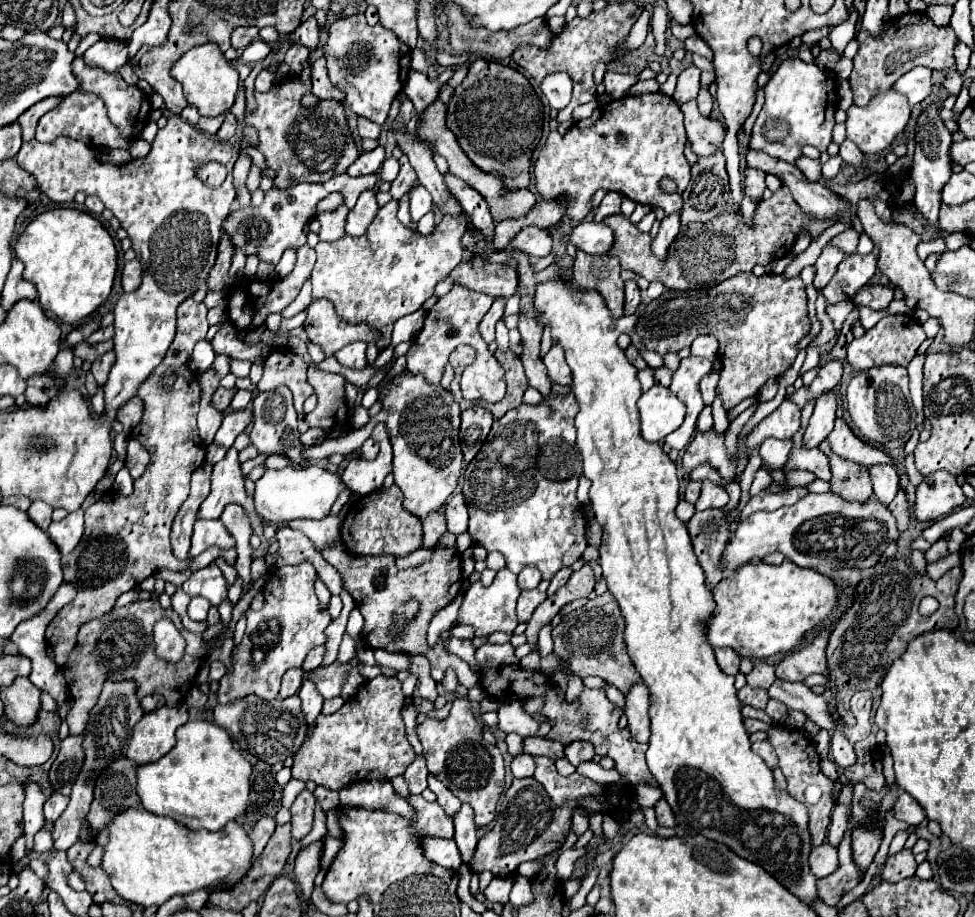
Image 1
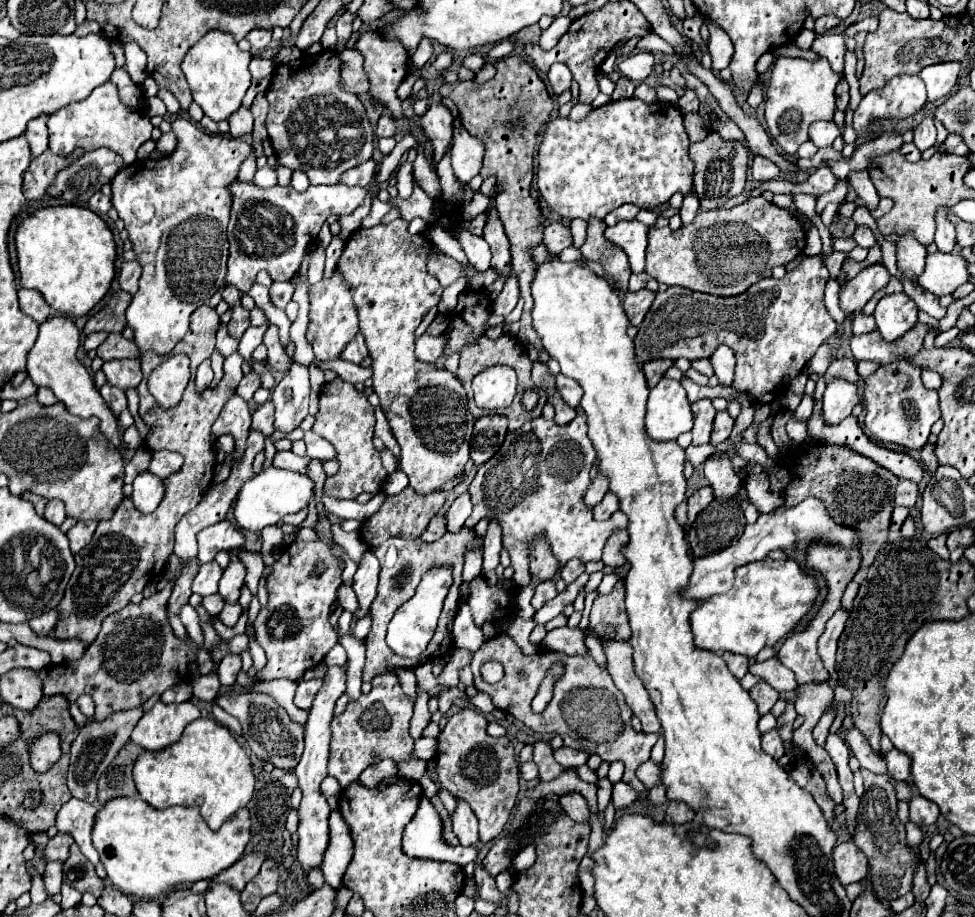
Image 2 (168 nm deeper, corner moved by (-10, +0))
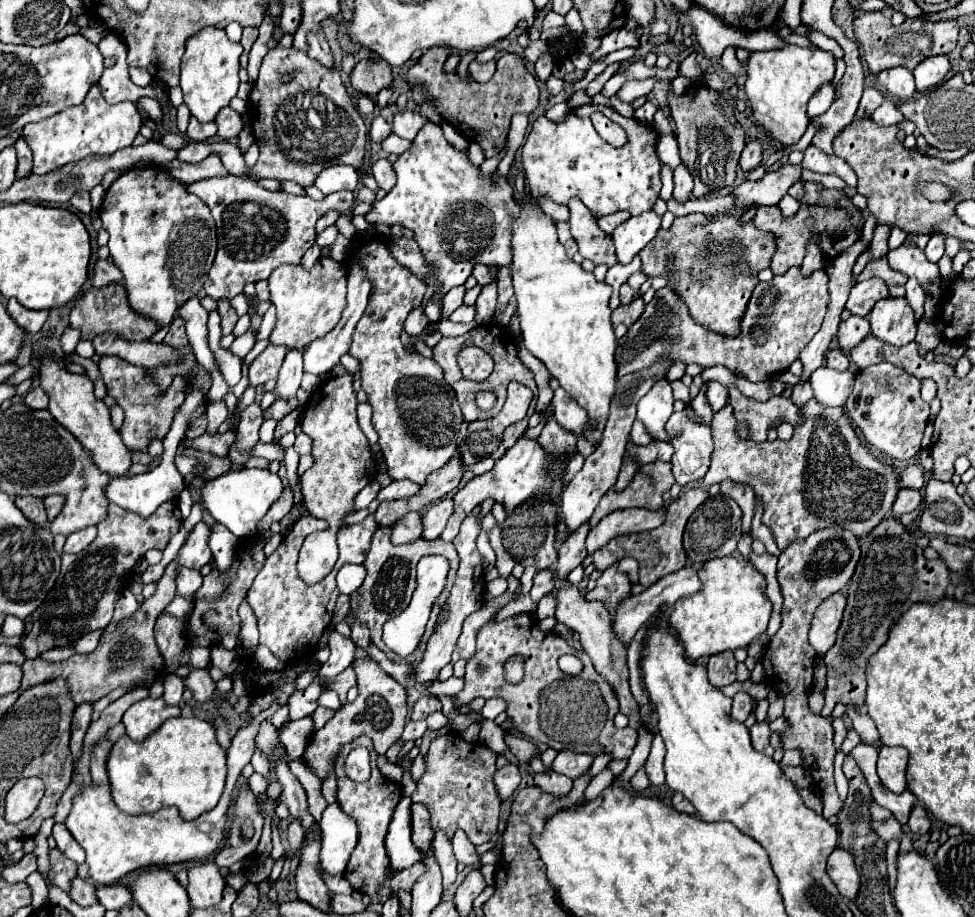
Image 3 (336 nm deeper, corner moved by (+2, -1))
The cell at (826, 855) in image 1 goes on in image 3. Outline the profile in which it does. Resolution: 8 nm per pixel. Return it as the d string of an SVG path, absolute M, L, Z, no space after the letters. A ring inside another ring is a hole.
M836 847L830 853L828 875L844 897L848 897L848 899L856 897L858 887L860 887L860 875L858 875L858 869L854 865L854 857L848 851Z

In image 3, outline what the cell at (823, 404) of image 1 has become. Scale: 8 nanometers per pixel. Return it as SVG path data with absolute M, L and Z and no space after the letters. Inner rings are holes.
M818 367L810 375L810 385L814 389L816 401L824 407L842 407L852 393L854 385L854 371L836 371L830 367Z

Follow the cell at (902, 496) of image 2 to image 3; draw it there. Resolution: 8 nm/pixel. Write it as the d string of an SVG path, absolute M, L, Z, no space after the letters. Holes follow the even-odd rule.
M902 487L902 489L900 489L900 493L896 495L894 505L892 505L892 515L898 519L900 515L914 511L914 509L920 505L920 501L922 501L920 491L914 491L914 489L904 489L904 487Z

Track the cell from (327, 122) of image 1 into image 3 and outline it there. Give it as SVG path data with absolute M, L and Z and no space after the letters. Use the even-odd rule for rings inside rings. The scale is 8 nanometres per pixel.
M290 47L290 49L272 49L272 51L268 51L268 55L264 57L262 67L260 67L260 75L258 75L256 83L254 83L254 89L252 89L250 97L248 97L248 119L250 119L252 135L256 137L256 143L258 143L258 147L260 147L260 159L258 159L258 163L250 169L252 175L256 175L256 177L278 179L278 181L290 179L290 181L294 181L294 183L298 183L298 185L304 187L304 185L312 185L314 179L318 177L318 173L320 173L322 169L330 167L330 165L346 163L346 165L352 165L354 169L360 169L360 165L362 165L362 159L364 159L364 145L366 145L366 125L364 125L364 119L360 117L360 113L356 111L356 107L354 107L350 95L346 93L346 87L344 87L342 81L340 81L340 71L338 71L336 67L324 67L320 61L310 59L306 53L302 53L302 51L294 49L294 47ZM292 67L294 67L294 77L292 77L290 81L282 81L282 75L292 73Z

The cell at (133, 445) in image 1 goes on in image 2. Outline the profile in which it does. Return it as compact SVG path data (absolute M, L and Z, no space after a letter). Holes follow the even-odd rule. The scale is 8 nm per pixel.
M160 450L160 452L154 452L152 454L152 462L150 462L150 472L152 474L158 474L162 478L168 478L170 474L178 472L184 464L184 458L180 458L180 454L174 454L174 452L168 452L168 450Z

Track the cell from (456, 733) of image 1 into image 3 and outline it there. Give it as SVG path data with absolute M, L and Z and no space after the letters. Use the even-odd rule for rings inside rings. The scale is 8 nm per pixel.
M440 733L432 743L430 749L426 753L426 773L420 777L416 791L412 793L412 801L414 803L424 803L430 811L430 821L432 821L432 829L442 829L446 831L448 837L452 837L452 833L456 829L464 829L468 839L474 845L482 845L486 841L492 841L498 833L498 817L500 817L500 795L496 793L494 787L494 773L496 773L496 759L498 753L492 751L488 745L484 745L482 741L466 741L462 735L458 733Z

